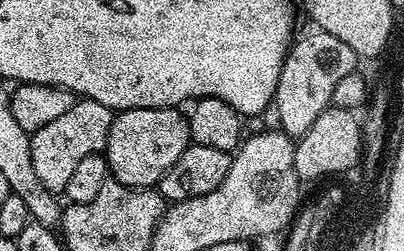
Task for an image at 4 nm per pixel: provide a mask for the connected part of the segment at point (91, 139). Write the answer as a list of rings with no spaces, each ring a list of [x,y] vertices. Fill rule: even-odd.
[[[80,97],[74,106],[62,113],[62,117],[50,121],[50,125],[42,125],[42,129],[31,132],[30,154],[34,170],[38,173],[38,181],[42,181],[46,189],[63,193],[74,168],[83,158],[101,154],[107,148],[113,114],[111,107],[93,99]]]

